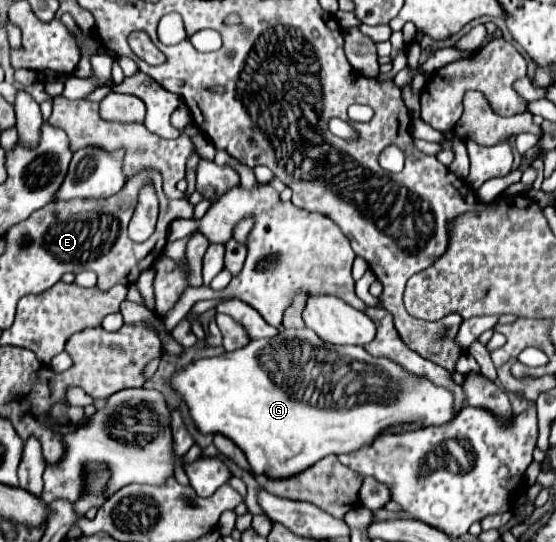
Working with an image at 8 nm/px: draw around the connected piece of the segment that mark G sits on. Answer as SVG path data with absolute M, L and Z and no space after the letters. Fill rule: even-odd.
M310 328L280 330L274 338L252 340L234 352L194 360L172 374L170 388L184 400L194 426L202 434L222 434L230 438L246 454L254 472L264 472L266 476L294 476L328 454L354 452L356 448L370 444L374 436L392 424L416 422L436 426L454 416L452 394L448 390L436 388L424 378L406 374L398 364L392 364L392 360L374 358L360 346L328 344ZM368 366L372 366L374 372L388 374L390 386L382 388L376 374L368 374Z

